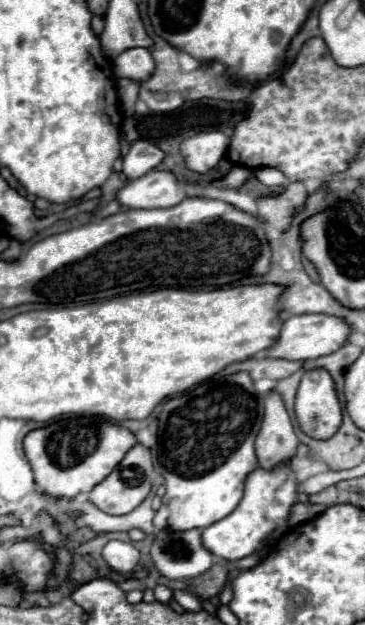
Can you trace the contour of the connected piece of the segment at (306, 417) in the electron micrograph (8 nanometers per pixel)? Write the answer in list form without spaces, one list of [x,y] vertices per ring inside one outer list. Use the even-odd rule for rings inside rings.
[[[311,369],[303,375],[295,415],[301,431],[313,439],[331,439],[341,425],[341,405],[331,375],[325,369]]]

